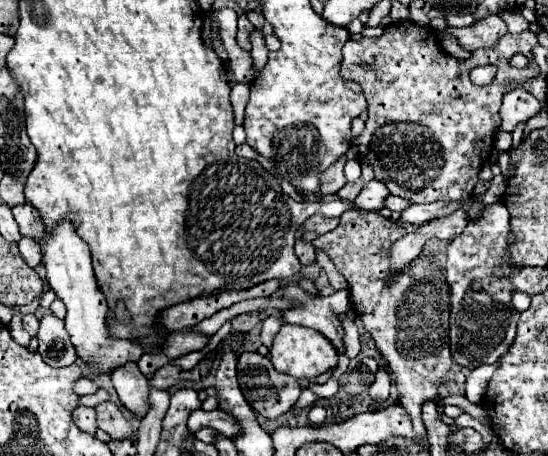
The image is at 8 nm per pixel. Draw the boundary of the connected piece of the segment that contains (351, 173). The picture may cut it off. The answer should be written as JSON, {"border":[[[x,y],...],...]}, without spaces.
{"border":[[[353,158],[353,160],[349,160],[349,162],[345,164],[345,178],[347,178],[347,182],[357,182],[357,180],[359,180],[359,176],[361,176],[359,160],[357,160],[357,158]]]}

